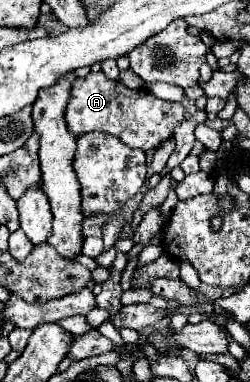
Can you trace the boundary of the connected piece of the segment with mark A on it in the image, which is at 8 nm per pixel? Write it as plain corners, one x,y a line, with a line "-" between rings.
101,71
89,73
83,79
75,79
71,87
71,99
65,109
65,123
73,137
103,131
121,139
131,149
151,151
163,141
171,139
173,129
185,119
181,103
169,103
153,97
147,89
129,89
119,81
107,79

